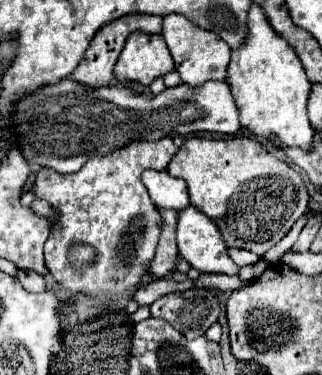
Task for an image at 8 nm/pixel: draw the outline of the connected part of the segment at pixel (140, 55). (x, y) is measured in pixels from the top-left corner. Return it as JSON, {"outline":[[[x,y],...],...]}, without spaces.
{"outline":[[[134,31],[126,39],[126,45],[116,61],[114,75],[120,81],[138,81],[150,85],[154,77],[168,73],[174,67],[172,55],[162,39],[162,35],[150,35],[144,31]]]}

